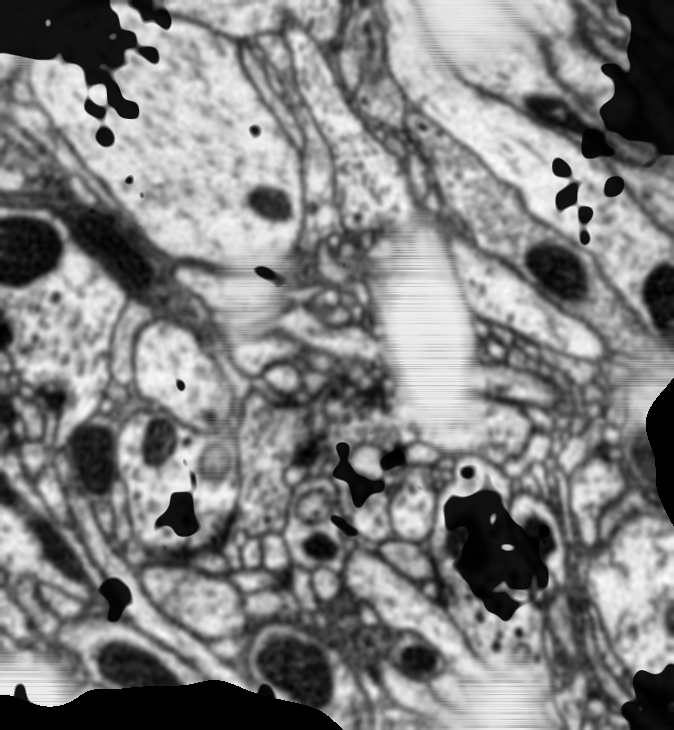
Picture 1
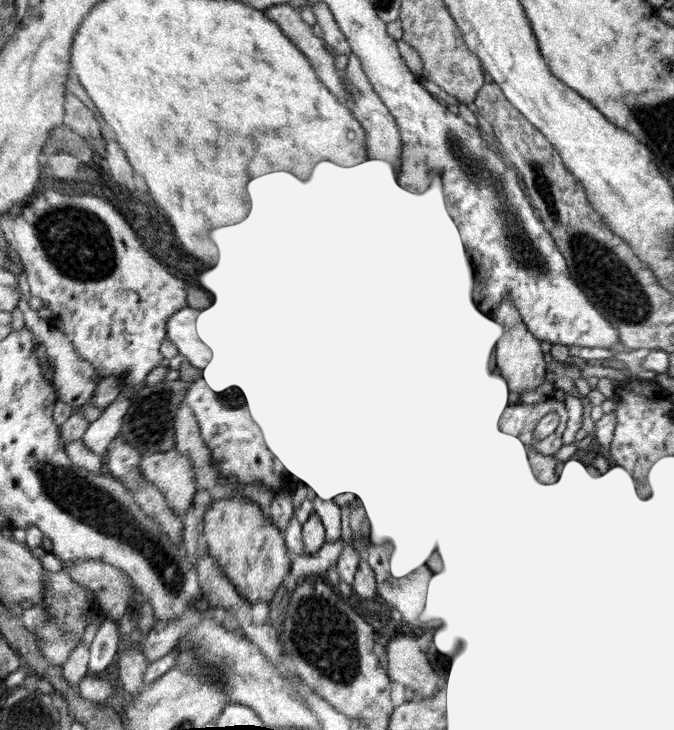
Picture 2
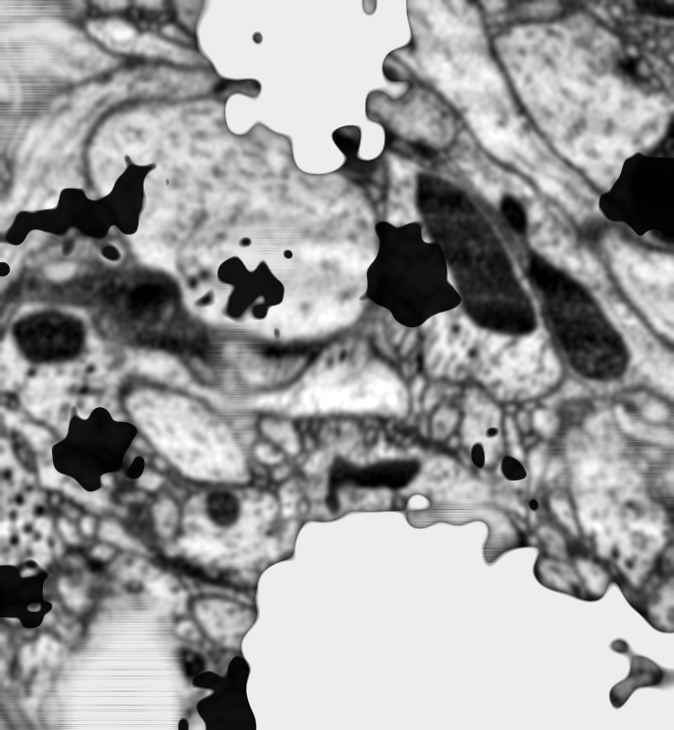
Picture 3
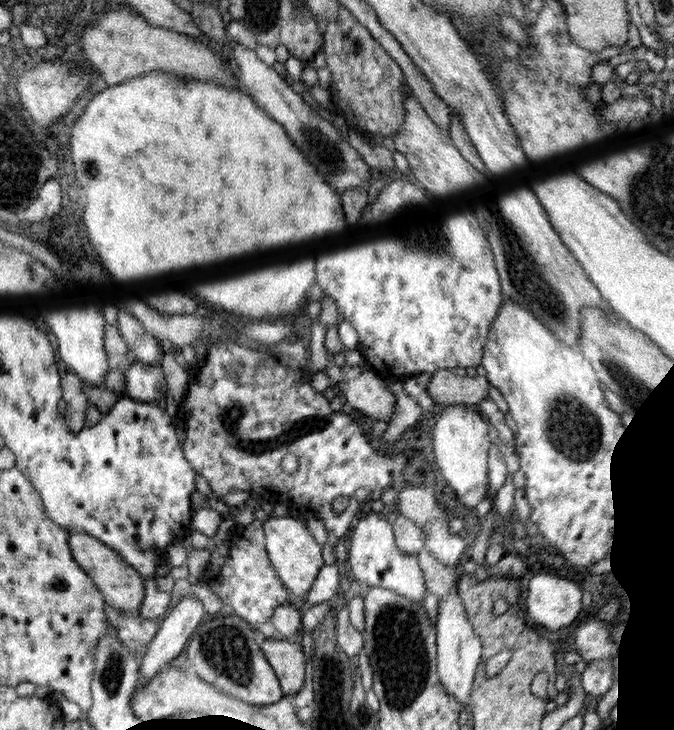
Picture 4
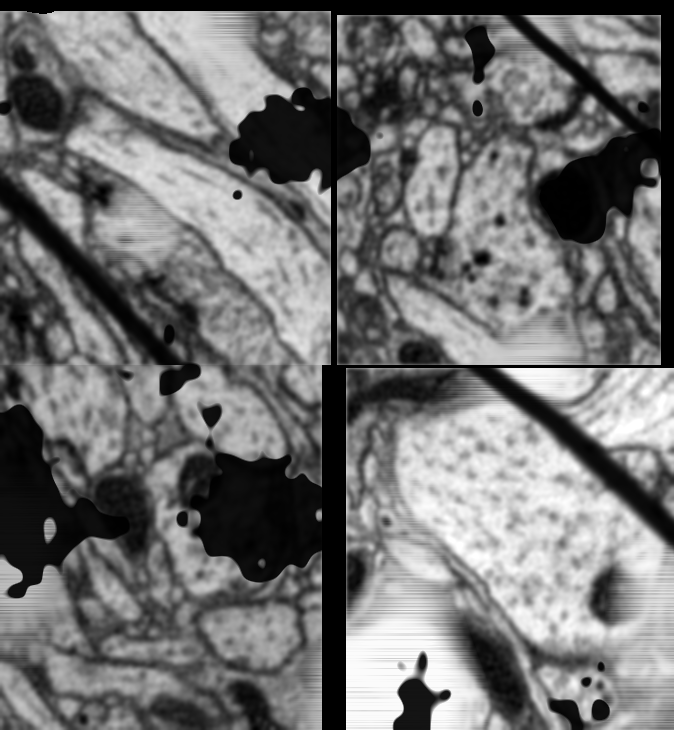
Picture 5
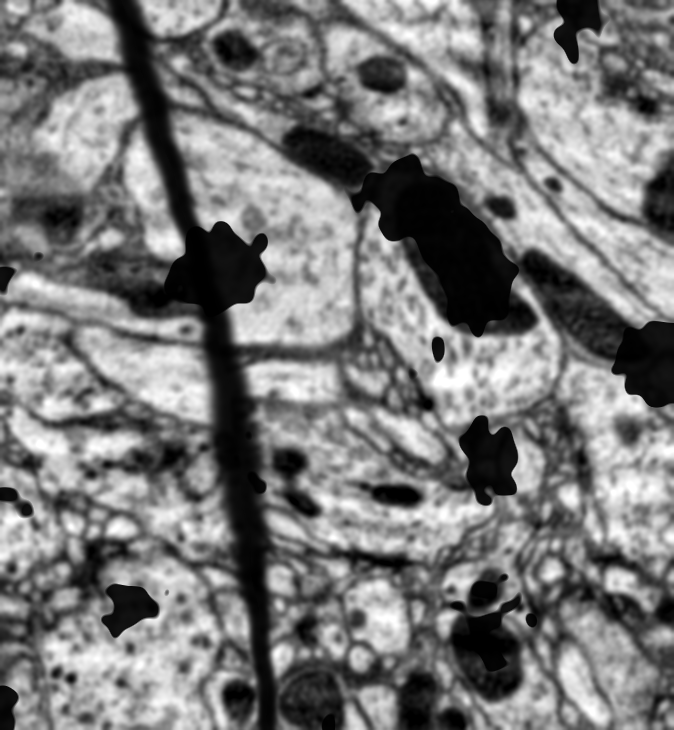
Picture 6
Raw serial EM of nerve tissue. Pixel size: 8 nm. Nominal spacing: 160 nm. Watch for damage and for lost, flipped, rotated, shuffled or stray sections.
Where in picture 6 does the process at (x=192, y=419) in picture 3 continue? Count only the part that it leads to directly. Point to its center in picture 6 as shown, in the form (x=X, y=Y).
(x=195, y=383)

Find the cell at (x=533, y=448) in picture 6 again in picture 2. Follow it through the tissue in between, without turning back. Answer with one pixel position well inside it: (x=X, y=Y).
(x=523, y=368)

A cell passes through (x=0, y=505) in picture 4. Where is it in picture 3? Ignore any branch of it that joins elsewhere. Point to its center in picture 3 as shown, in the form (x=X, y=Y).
(x=144, y=601)

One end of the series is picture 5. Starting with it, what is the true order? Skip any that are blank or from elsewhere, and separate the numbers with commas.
5, 1, 2, 3, 6, 4

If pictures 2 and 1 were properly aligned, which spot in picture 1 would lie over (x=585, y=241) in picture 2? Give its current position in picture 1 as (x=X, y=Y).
(x=534, y=232)

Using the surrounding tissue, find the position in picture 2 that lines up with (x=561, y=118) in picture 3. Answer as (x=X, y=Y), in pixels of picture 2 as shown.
(x=583, y=62)

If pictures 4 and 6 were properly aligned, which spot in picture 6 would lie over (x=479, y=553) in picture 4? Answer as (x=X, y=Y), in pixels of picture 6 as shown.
(x=564, y=563)

